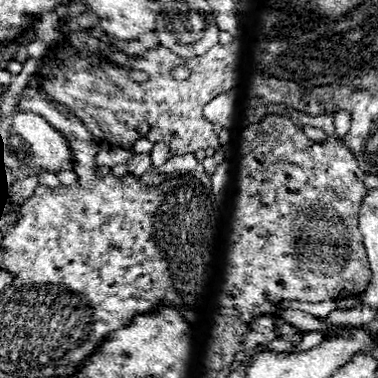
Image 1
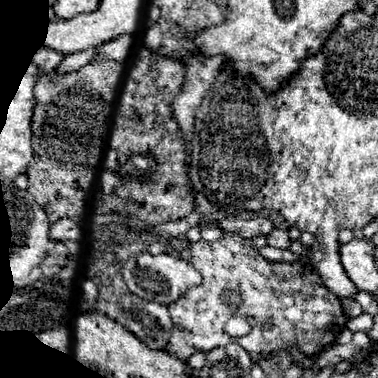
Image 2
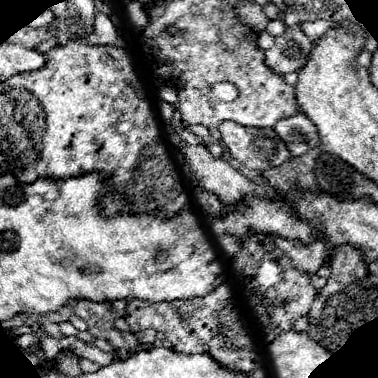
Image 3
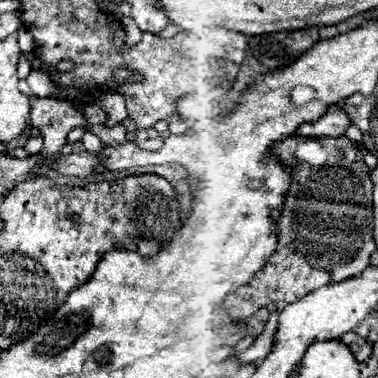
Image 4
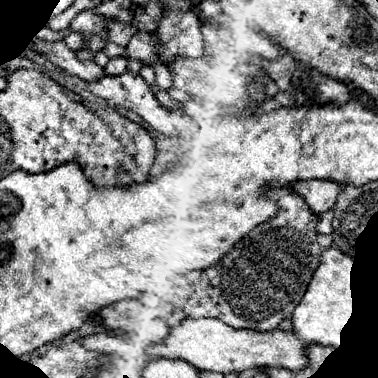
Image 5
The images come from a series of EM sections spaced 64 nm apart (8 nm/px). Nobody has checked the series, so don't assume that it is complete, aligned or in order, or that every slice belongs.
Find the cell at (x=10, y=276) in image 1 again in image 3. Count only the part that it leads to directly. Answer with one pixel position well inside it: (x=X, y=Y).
(x=0, y=62)

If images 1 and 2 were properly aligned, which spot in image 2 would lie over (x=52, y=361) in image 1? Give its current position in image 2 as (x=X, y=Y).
(x=353, y=28)

